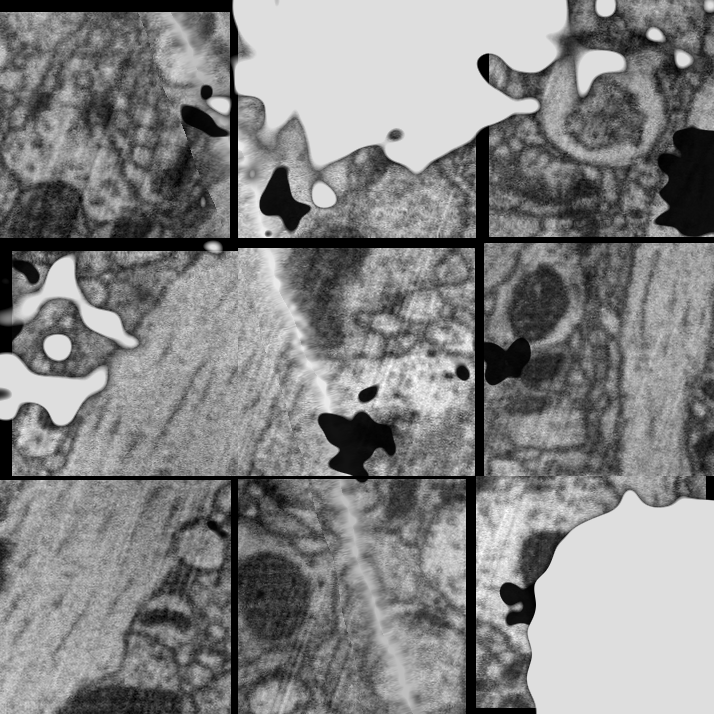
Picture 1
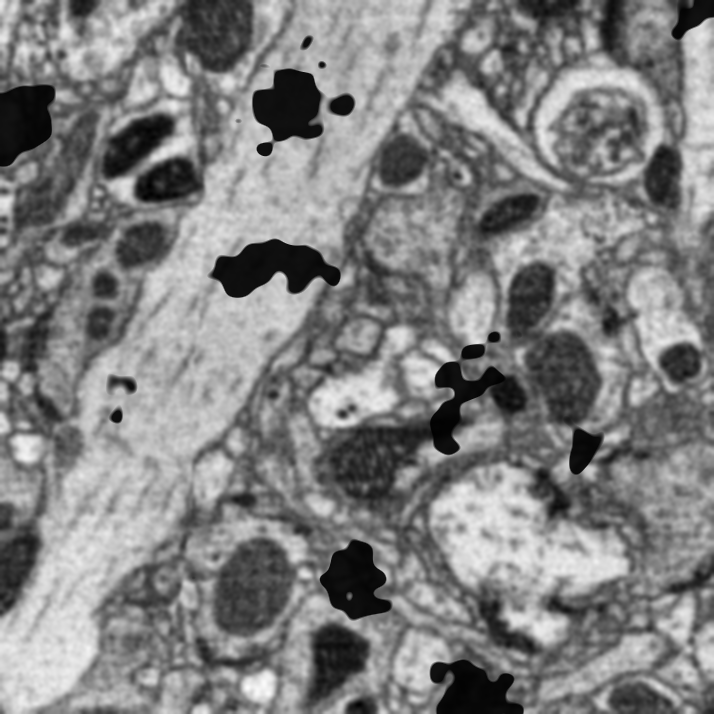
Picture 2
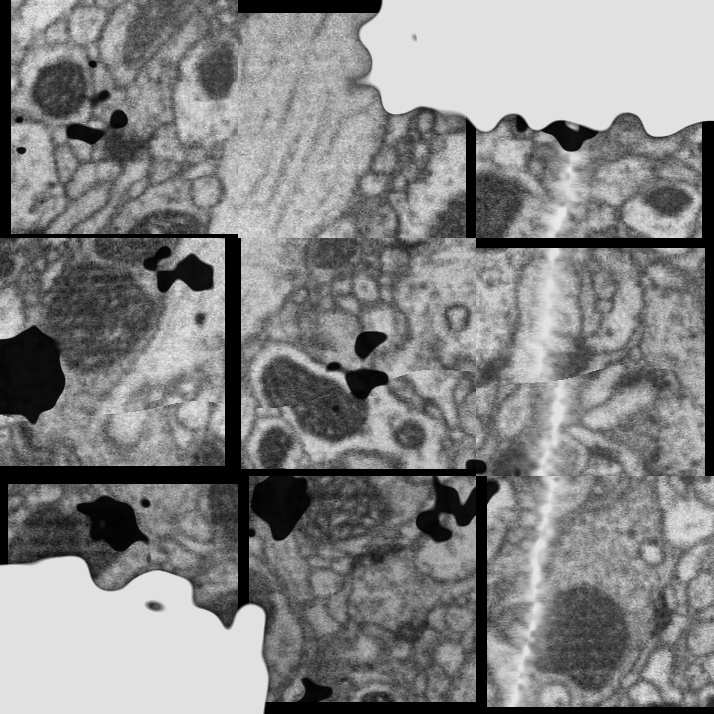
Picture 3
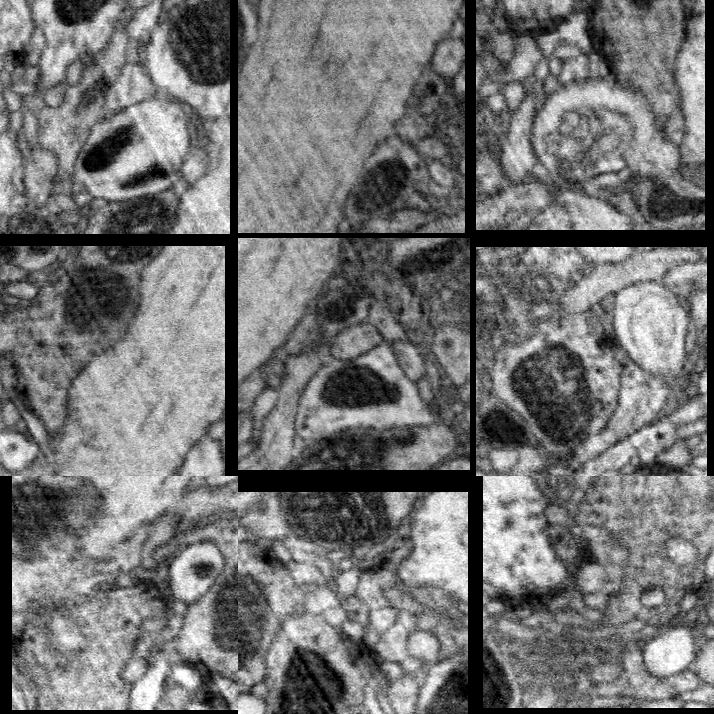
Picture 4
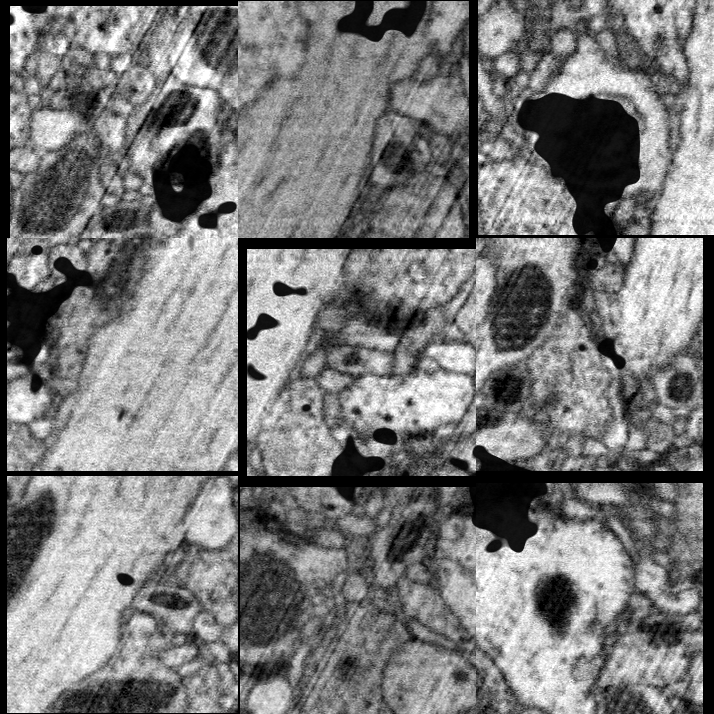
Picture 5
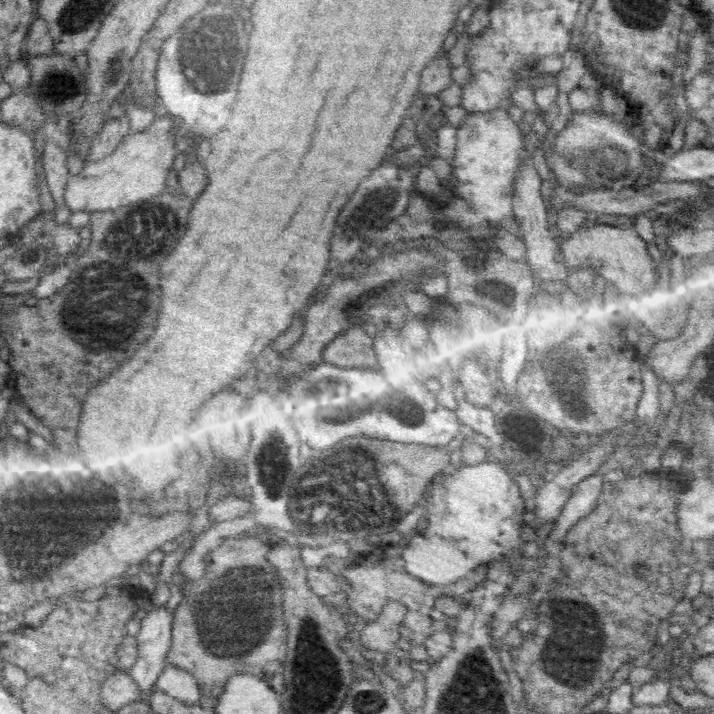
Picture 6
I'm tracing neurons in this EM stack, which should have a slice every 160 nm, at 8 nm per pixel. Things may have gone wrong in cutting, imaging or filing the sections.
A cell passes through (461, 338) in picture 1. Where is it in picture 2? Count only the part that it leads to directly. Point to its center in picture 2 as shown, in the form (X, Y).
(343, 402)

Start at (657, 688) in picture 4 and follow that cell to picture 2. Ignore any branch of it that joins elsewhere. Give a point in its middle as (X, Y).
(682, 671)

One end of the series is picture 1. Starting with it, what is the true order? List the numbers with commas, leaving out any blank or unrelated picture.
1, 5, 2, 4, 6, 3

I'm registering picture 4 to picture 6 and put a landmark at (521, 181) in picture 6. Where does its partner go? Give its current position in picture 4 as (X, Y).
(521, 170)

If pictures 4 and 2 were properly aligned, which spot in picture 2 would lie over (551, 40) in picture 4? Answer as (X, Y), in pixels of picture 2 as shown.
(561, 37)

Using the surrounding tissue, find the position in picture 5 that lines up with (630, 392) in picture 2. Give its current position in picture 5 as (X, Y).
(618, 398)

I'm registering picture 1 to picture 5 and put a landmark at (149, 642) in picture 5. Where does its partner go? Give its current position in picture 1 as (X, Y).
(139, 665)

